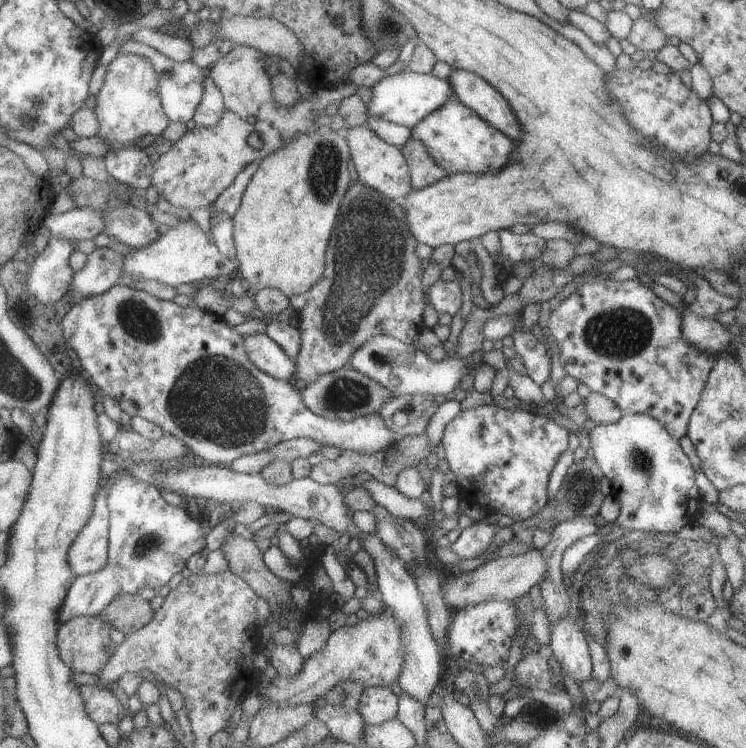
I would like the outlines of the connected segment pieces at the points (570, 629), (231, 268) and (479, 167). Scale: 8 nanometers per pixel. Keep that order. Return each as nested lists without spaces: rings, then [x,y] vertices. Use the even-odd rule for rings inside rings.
[[[570,616],[560,618],[554,624],[554,628],[551,628],[549,645],[564,674],[572,678],[576,684],[588,682],[592,678],[592,660],[588,640]]]
[[[188,219],[180,221],[148,248],[136,249],[135,254],[126,256],[124,276],[133,279],[133,285],[138,287],[144,280],[157,280],[178,288],[182,284],[202,285],[220,276],[233,277],[239,269],[238,259],[226,256],[213,235],[206,234],[198,222]]]
[[[450,98],[442,108],[432,112],[416,128],[413,128],[413,138],[422,140],[430,149],[430,154],[438,164],[446,169],[449,175],[456,173],[498,172],[505,168],[510,154],[516,150],[514,141],[494,128],[489,121],[456,98]]]

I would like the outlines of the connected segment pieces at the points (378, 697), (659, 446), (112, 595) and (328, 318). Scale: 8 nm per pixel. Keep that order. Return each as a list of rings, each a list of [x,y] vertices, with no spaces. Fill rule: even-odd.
[[[389,686],[367,687],[359,710],[367,718],[366,724],[381,725],[399,717],[401,696],[398,696]]]
[[[624,412],[618,422],[596,423],[588,431],[591,447],[603,476],[610,480],[612,494],[618,498],[621,511],[613,523],[606,523],[596,534],[585,536],[566,549],[562,570],[573,577],[587,555],[600,544],[614,528],[643,530],[652,533],[683,531],[686,524],[697,525],[700,504],[704,501],[694,477],[694,467],[684,454],[680,441],[652,416]]]
[[[129,474],[124,480],[114,484],[114,488],[110,490],[109,502],[111,506],[110,564],[100,572],[77,576],[68,595],[68,600],[66,600],[64,608],[62,608],[62,614],[60,614],[61,624],[66,624],[66,622],[70,622],[70,620],[74,620],[78,616],[102,615],[104,610],[120,595],[138,595],[140,589],[144,588],[152,588],[157,592],[188,566],[188,560],[194,554],[208,551],[206,539],[213,530],[214,525],[205,525],[201,517],[197,518],[197,520],[192,518],[186,508],[170,504],[164,498],[160,488],[156,488],[156,486],[136,478],[136,476]]]
[[[356,177],[344,198],[341,218],[338,219],[338,226],[329,246],[326,276],[320,284],[314,286],[307,297],[307,307],[299,312],[303,332],[302,352],[298,357],[299,378],[306,384],[312,384],[324,374],[350,367],[354,354],[374,336],[394,336],[409,345],[418,340],[418,336],[427,327],[424,320],[427,292],[422,288],[426,269],[422,259],[416,254],[416,248],[420,244],[410,228],[410,216],[402,202],[391,199]]]

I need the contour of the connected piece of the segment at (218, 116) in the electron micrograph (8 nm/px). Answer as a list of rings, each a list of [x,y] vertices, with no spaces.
[[[209,76],[206,78],[206,96],[204,102],[200,104],[196,113],[195,122],[200,126],[218,126],[226,114],[226,100],[224,92],[216,80]]]

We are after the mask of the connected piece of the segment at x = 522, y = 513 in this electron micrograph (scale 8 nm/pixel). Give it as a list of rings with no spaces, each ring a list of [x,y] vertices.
[[[480,405],[474,409],[462,409],[458,416],[446,426],[441,442],[451,472],[456,475],[457,484],[463,498],[472,504],[478,504],[488,513],[500,513],[515,521],[532,518],[550,498],[547,490],[550,474],[559,456],[568,448],[569,426],[558,425],[540,412],[525,409],[505,410],[496,405]]]

